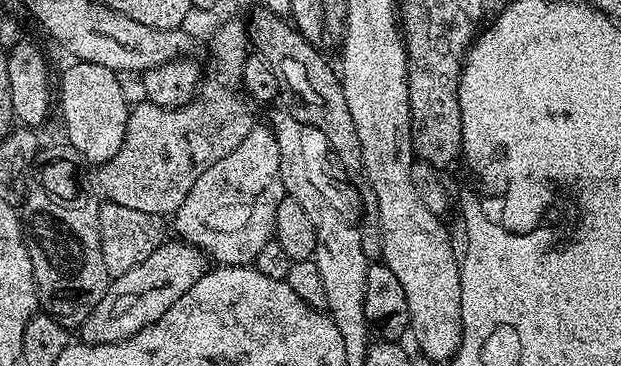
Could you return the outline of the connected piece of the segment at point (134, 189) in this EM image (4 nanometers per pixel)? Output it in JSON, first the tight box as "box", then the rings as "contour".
{"box":[100,21,254,216],"contour":[[[225,21],[218,27],[210,39],[212,58],[216,67],[212,75],[205,77],[200,83],[200,89],[192,101],[185,106],[176,106],[172,110],[166,109],[153,102],[139,102],[128,111],[126,136],[122,140],[122,148],[109,162],[103,163],[100,170],[100,190],[107,201],[122,204],[124,208],[134,208],[138,212],[150,212],[161,216],[175,215],[177,208],[186,200],[190,188],[194,188],[194,180],[210,168],[222,156],[230,156],[246,136],[250,136],[254,125],[252,114],[248,111],[249,103],[241,93],[240,77],[244,67],[244,59],[250,53],[250,34],[240,22]]]}

